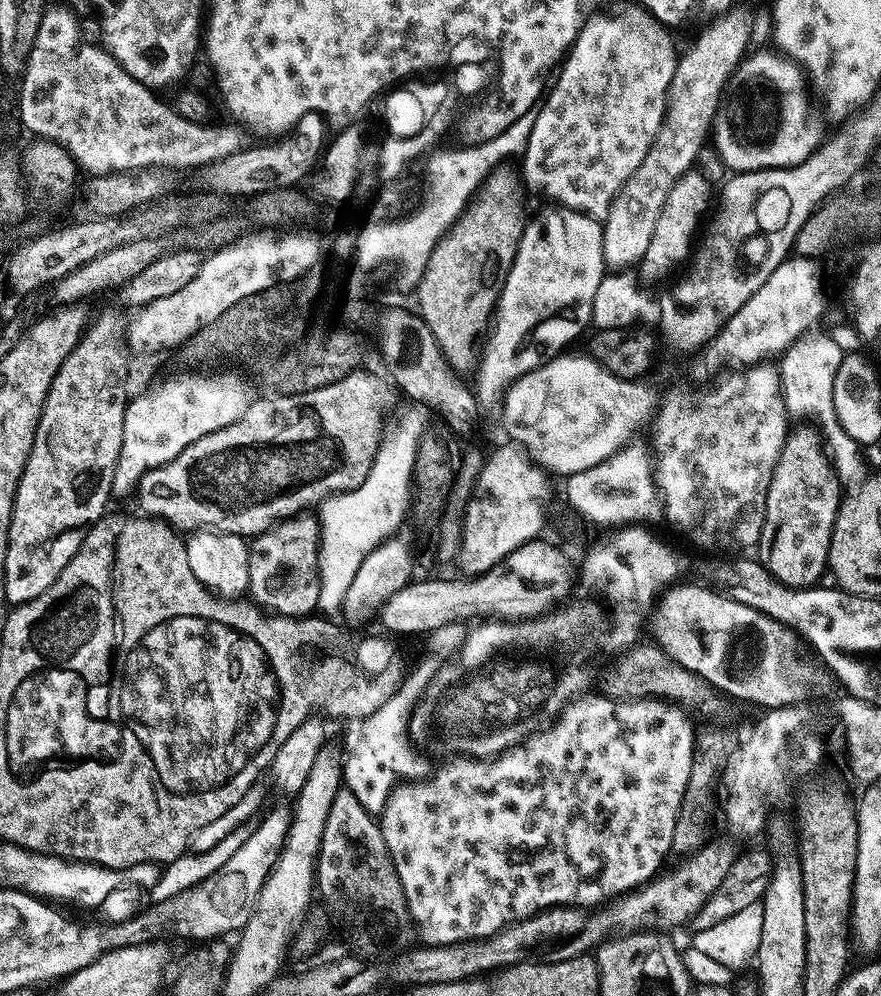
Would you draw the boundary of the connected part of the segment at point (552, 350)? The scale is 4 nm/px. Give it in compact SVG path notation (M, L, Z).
M544 206L536 217L529 219L524 226L524 233L518 242L518 254L514 254L514 266L506 278L506 286L496 303L494 323L490 328L480 363L475 369L476 403L479 411L492 412L501 407L509 388L521 380L527 372L540 368L546 361L561 355L584 331L589 331L592 324L594 294L606 274L603 258L604 225L599 220L590 218L585 212L575 212L559 206Z

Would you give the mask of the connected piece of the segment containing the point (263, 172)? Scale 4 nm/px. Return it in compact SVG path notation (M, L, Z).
M316 112L302 114L302 118L298 118L295 126L277 139L280 140L277 144L257 143L244 152L231 154L228 158L209 164L202 172L203 187L209 192L217 192L229 198L236 196L255 198L261 193L273 193L281 186L296 186L294 184L300 179L301 183L320 160L330 136L328 131L330 128L323 116Z

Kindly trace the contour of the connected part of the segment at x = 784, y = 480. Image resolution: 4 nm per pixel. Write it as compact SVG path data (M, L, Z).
M800 432L797 436L789 435L775 464L774 474L771 475L770 489L766 496L765 520L758 543L759 557L764 559L765 567L776 580L794 588L813 587L819 581L817 579L828 568L829 542L832 541L836 512L841 503L842 484L822 449L821 439L808 432Z

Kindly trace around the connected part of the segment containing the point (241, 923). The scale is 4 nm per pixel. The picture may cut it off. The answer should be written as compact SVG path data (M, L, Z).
M285 809L272 811L264 821L255 825L252 836L230 857L222 869L162 903L165 909L172 908L168 916L180 937L208 940L228 932L234 934L244 928L255 908L257 894L261 892L265 878L276 865L284 848L290 820L291 815Z

